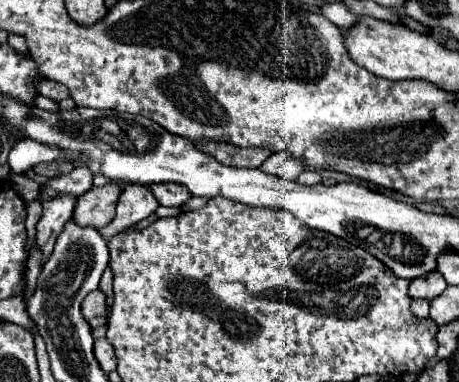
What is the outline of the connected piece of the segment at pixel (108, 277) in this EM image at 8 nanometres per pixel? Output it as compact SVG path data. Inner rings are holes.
M109 266L105 269L103 276L101 278L99 289L102 290L107 296L107 306L111 309L113 304L113 273Z

